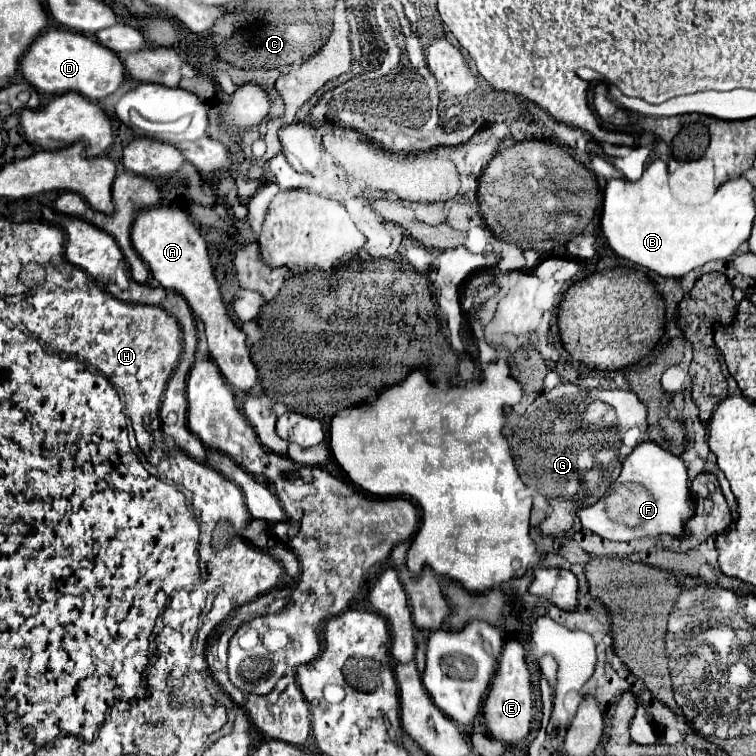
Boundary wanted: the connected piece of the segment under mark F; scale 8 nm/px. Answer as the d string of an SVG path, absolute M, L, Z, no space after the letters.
M642 442L624 460L622 474L596 508L580 510L582 526L606 540L618 542L660 534L680 538L684 534L686 520L694 514L686 478L686 466L678 456L656 446L654 442Z

